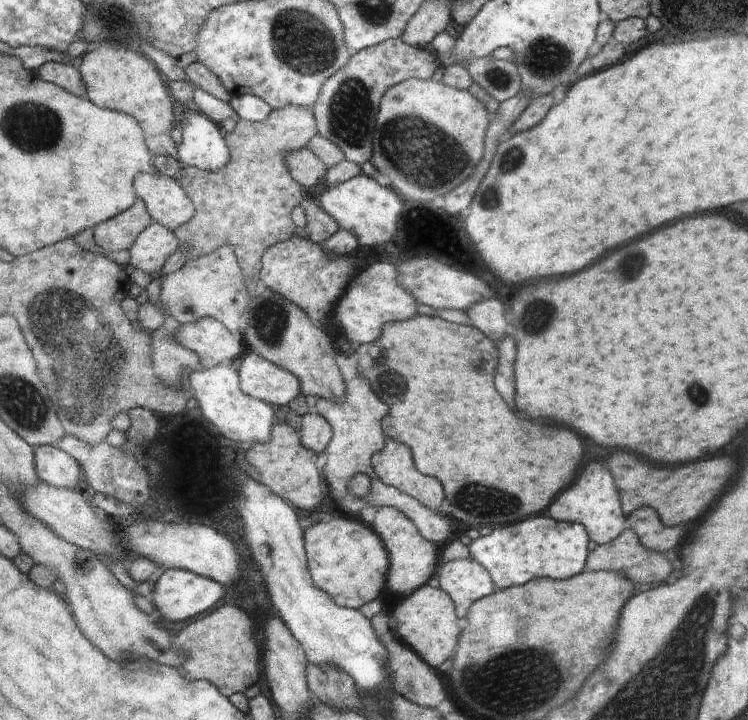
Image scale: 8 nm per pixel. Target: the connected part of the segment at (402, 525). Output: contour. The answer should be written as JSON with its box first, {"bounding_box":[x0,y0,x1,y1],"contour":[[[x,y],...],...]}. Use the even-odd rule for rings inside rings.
{"bounding_box":[371,507,436,595],"contour":[[[380,507],[371,520],[372,528],[376,529],[391,553],[391,572],[388,572],[388,586],[390,590],[404,595],[411,595],[415,590],[426,585],[436,568],[436,548],[423,536],[411,520],[404,513],[392,507]]]}

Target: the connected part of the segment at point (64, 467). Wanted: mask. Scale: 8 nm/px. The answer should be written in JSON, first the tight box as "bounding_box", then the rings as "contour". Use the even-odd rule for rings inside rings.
{"bounding_box":[35,444,82,489],"contour":[[[52,444],[38,446],[35,451],[36,470],[41,480],[50,482],[58,488],[76,489],[82,478],[82,472],[75,457],[68,456],[67,452]]]}

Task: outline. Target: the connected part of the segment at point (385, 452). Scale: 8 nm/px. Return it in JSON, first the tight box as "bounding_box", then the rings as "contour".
{"bounding_box":[371,440,444,511],"contour":[[[390,440],[380,452],[371,458],[376,476],[385,485],[391,485],[402,493],[416,497],[420,504],[433,511],[440,511],[438,506],[444,500],[442,484],[436,478],[422,476],[412,462],[410,448],[397,440]]]}

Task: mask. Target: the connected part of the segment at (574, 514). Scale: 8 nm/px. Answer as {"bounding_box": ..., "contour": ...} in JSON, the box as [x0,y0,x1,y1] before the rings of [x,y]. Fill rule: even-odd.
{"bounding_box":[548,462,628,545],"contour":[[[590,462],[580,474],[580,480],[576,480],[576,484],[572,484],[572,488],[568,488],[552,508],[548,508],[548,514],[556,520],[584,525],[588,536],[598,545],[612,543],[628,527],[618,489],[612,474],[604,466]]]}

